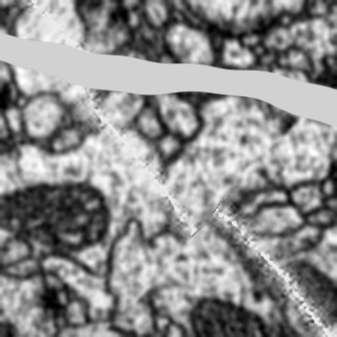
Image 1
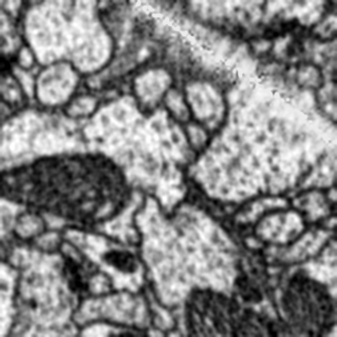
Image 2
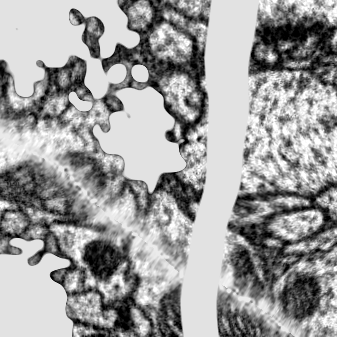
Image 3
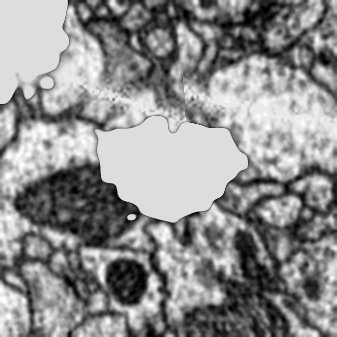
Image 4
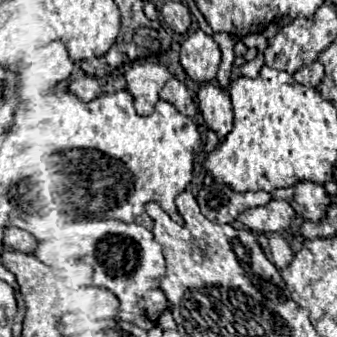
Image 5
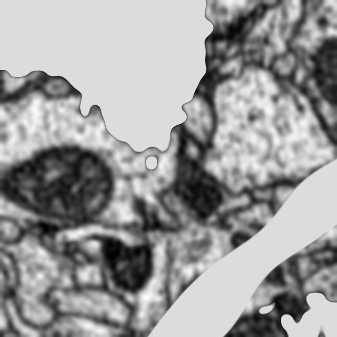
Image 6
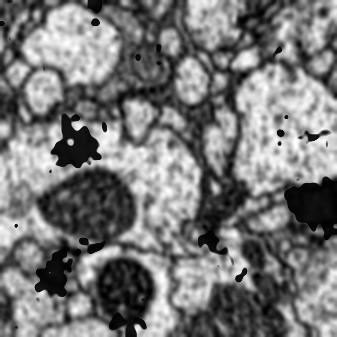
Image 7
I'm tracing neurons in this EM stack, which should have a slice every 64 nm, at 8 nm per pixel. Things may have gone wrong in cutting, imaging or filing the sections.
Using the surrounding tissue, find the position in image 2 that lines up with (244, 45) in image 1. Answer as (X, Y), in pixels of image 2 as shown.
(254, 51)

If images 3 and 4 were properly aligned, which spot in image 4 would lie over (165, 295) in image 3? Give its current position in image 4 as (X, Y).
(189, 307)

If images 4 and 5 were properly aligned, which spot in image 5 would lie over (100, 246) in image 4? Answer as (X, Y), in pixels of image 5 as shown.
(83, 221)

